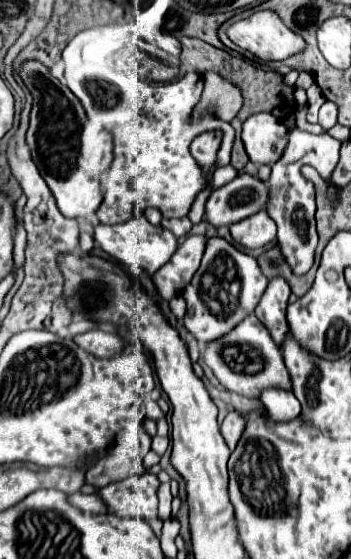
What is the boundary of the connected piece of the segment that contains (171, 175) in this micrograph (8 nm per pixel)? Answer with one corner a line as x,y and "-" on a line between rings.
103,25
85,29
63,49
67,87
79,97
87,115
101,119
115,143
115,159
107,175
97,217
101,223
115,225
129,221
139,209
145,211
149,207
159,209
165,219
185,217
195,195
203,187
201,171
189,155
189,143
203,131
221,129
223,145
217,157
219,165
229,165
235,129
213,111
193,119
193,109
203,95
203,77
199,73
185,73
177,81
155,83
131,71
131,65
123,59
121,45
129,29
117,27
119,25

